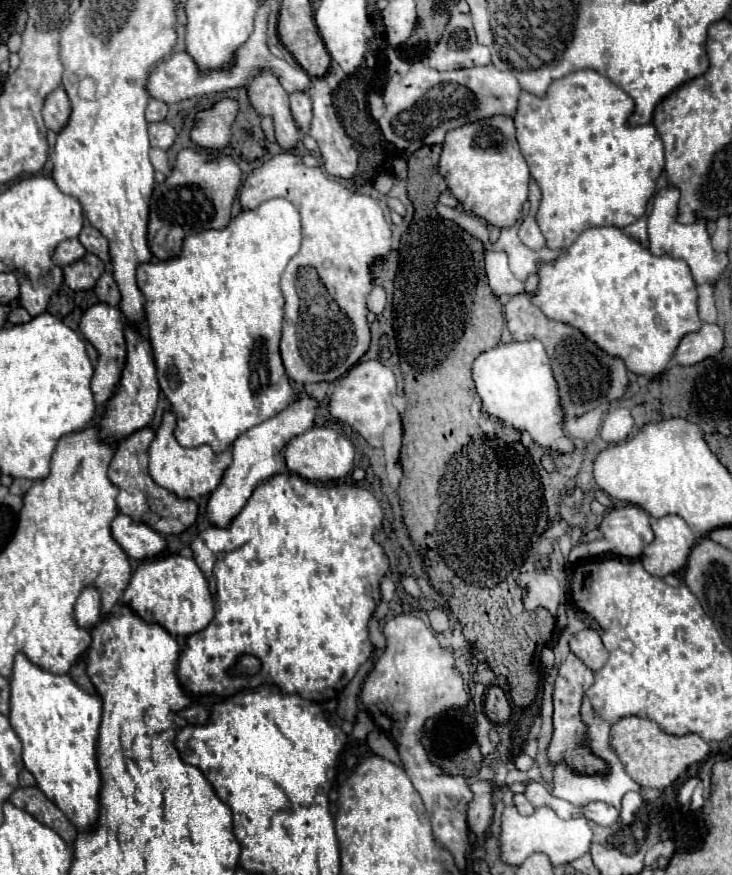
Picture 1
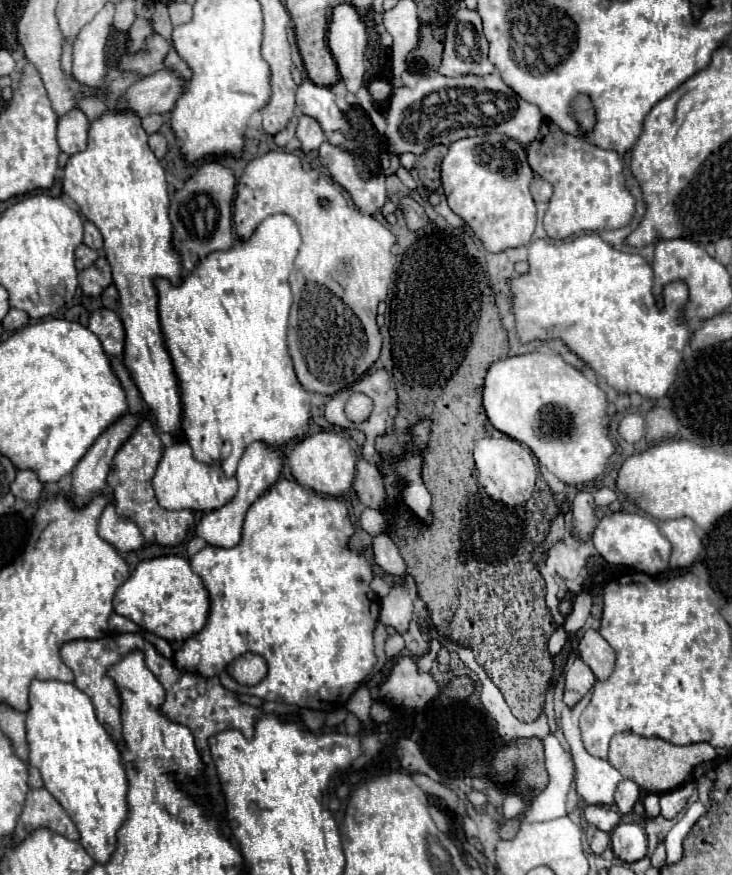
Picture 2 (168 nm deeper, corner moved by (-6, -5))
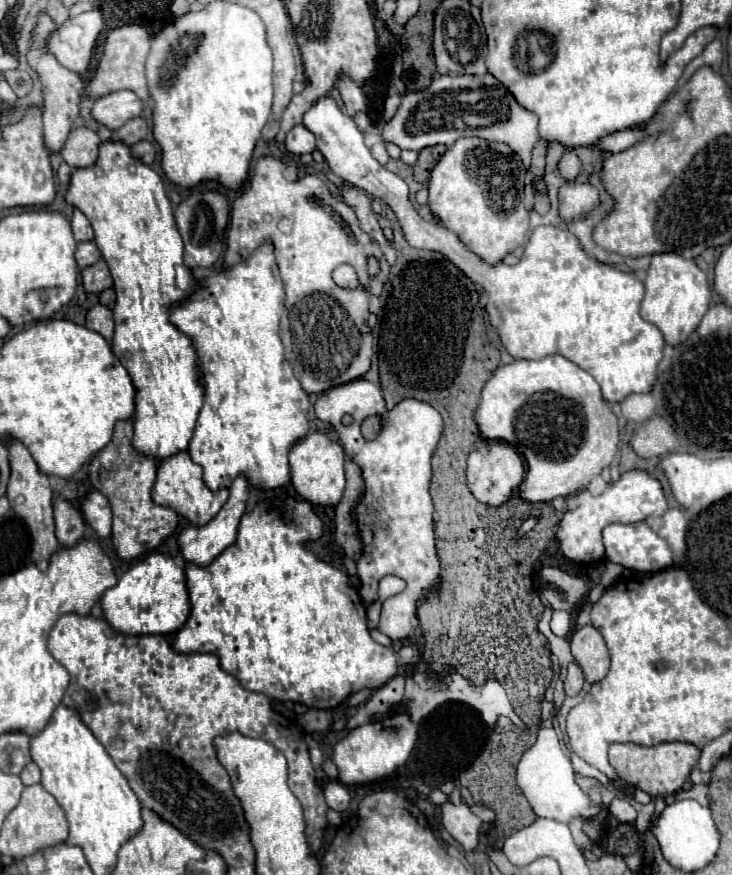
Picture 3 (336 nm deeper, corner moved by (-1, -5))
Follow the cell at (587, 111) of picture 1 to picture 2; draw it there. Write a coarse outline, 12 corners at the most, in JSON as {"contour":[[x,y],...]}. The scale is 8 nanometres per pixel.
{"contour":[[575,96],[579,134],[551,130],[527,146],[551,182],[551,240],[631,224],[625,156],[587,140],[589,96]]}

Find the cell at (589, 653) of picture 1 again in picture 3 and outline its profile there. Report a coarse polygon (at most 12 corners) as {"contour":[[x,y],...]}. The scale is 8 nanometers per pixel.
{"contour":[[588,624],[570,638],[576,662],[590,684],[610,666],[602,634]]}

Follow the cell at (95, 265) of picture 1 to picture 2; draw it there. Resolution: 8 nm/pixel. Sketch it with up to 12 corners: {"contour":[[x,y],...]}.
{"contour":[[105,256],[79,272],[87,296],[99,296],[111,284]]}

